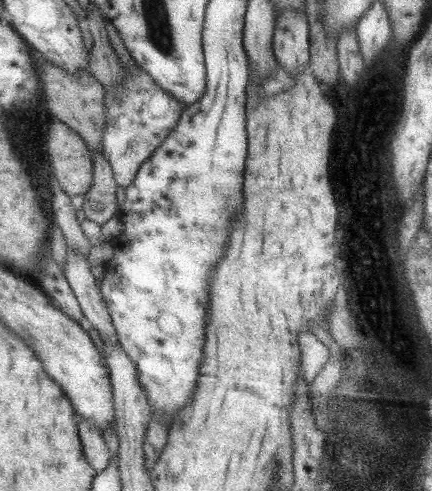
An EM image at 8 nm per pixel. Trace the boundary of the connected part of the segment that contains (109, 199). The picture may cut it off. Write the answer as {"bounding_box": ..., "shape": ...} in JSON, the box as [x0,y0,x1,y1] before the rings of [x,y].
{"bounding_box":[84,152,118,226],"shape":[[[94,152],[94,182],[84,195],[86,218],[102,226],[116,213],[118,196],[116,195],[117,182],[108,162],[101,152]]]}

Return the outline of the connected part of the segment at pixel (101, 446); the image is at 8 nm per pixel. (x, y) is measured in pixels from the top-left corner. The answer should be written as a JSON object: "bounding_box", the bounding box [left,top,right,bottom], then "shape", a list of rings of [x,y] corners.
{"bounding_box":[79,419,111,473],"shape":[[[83,419],[79,424],[84,442],[84,457],[97,473],[106,470],[111,462],[110,450],[103,438],[98,425]]]}

